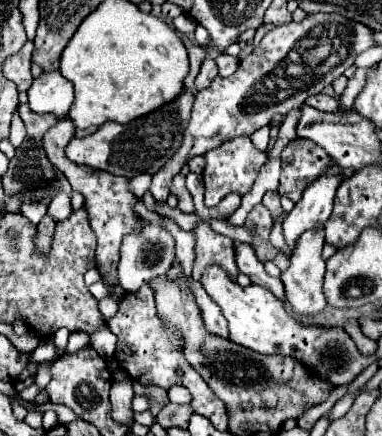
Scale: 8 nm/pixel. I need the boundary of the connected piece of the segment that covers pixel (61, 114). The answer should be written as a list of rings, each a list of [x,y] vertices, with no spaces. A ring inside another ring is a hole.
[[[59,71],[41,73],[29,87],[29,109],[33,113],[51,113],[57,119],[65,119],[73,105],[73,87],[63,79]]]

